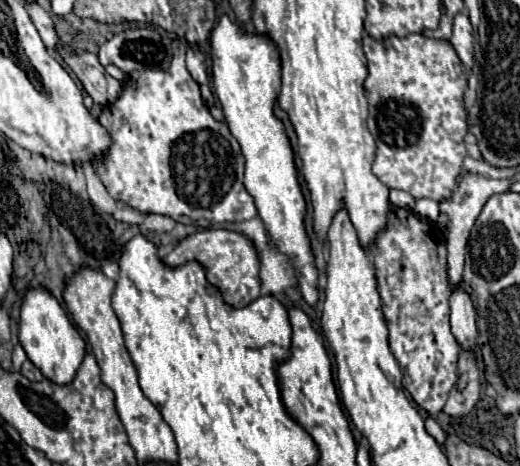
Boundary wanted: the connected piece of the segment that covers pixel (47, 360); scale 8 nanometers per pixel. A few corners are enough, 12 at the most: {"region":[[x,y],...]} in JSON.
{"region":[[46,287],[28,289],[18,323],[30,361],[74,379],[84,339]]}

